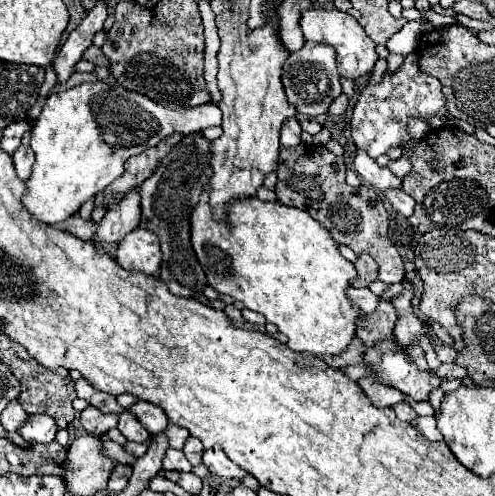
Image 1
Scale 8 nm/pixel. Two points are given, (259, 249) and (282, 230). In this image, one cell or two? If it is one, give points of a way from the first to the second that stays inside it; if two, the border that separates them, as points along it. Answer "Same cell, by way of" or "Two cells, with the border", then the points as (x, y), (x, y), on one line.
Same cell, by way of (274, 238)

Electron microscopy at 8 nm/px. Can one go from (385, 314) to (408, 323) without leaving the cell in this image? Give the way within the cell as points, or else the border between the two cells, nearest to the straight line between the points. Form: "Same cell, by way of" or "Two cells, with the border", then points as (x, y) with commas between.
Two cells, with the border (391, 301), (392, 306), (394, 306), (397, 312), (397, 322), (395, 323), (395, 328), (393, 331), (394, 337)

